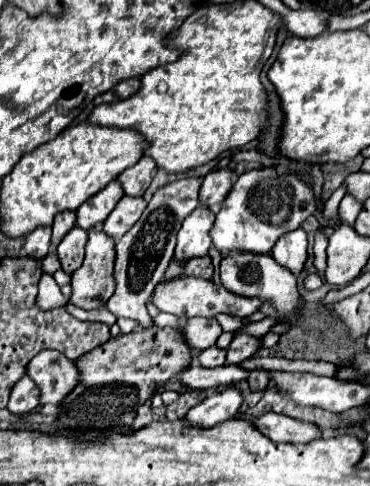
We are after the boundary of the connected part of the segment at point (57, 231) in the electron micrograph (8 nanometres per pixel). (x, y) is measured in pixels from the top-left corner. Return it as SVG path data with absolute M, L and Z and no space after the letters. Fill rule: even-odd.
M60 212L54 218L52 224L52 244L50 244L50 252L56 252L56 246L60 244L60 240L66 236L66 232L70 232L76 224L76 214L74 212Z

